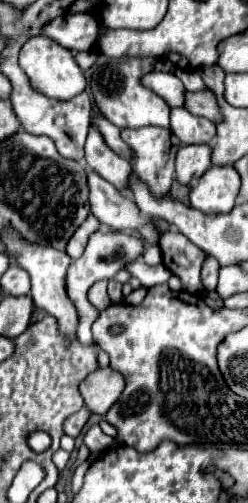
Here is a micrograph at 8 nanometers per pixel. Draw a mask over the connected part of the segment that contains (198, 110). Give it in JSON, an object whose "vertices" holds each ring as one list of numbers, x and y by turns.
{"vertices":[[206,89,204,93,184,93,184,107,192,113,192,115,200,115,206,117,210,121,220,121,220,111,216,105,216,99,212,97,212,93]]}

